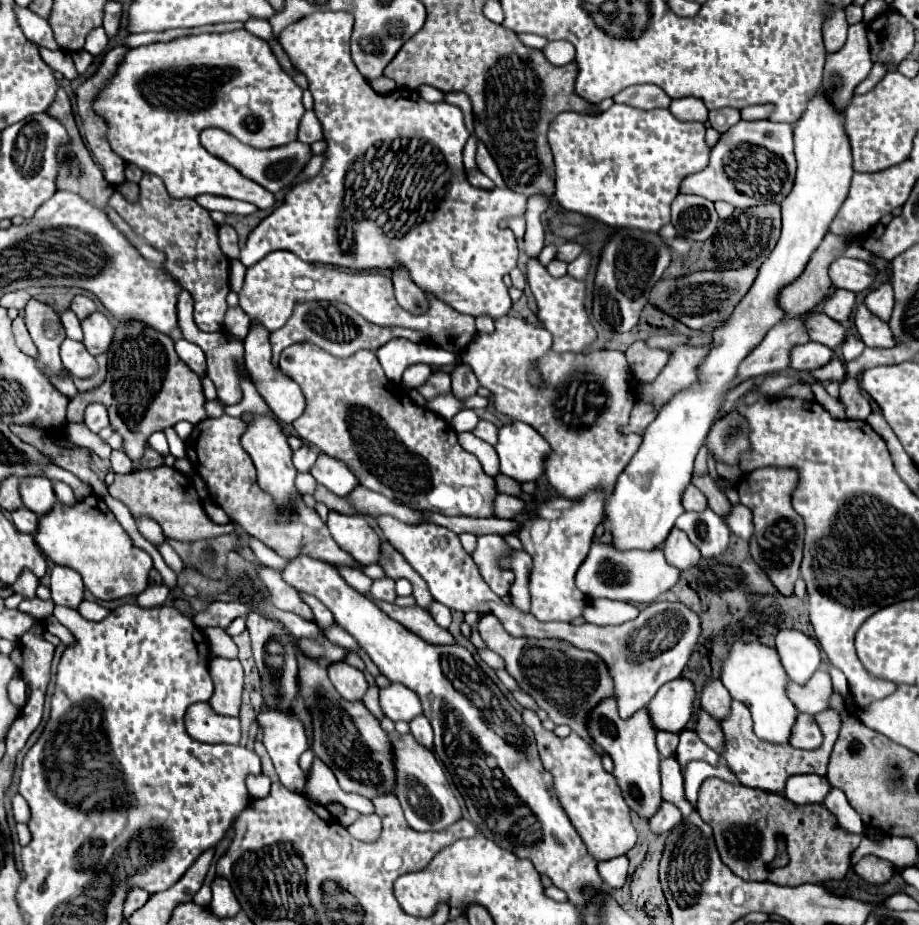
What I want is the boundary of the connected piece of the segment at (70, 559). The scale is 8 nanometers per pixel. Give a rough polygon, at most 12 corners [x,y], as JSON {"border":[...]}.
{"border":[[98,497],[56,503],[34,539],[96,599],[138,595],[152,557]]}

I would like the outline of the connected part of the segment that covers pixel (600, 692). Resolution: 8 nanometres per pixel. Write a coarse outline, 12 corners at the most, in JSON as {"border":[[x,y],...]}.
{"border":[[494,615],[478,631],[556,725],[614,689],[594,651],[562,639],[512,637]]}

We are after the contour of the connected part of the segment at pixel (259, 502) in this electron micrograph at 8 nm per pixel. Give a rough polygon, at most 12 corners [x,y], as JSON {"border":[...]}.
{"border":[[204,419],[186,455],[210,497],[281,557],[364,565],[342,551],[320,515],[296,501],[276,525],[240,445],[246,423]]}

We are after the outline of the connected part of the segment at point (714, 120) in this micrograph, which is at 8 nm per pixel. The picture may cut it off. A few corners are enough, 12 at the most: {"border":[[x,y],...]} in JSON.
{"border":[[734,107],[710,111],[710,125],[720,133],[740,121]]}

